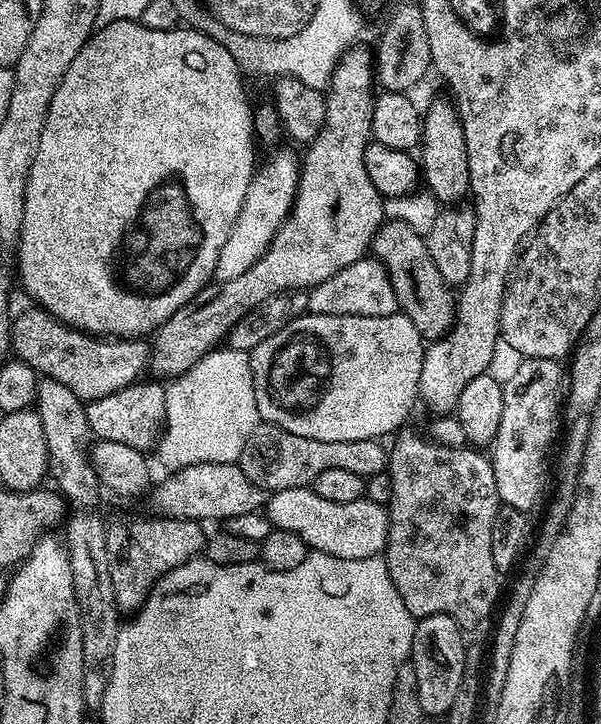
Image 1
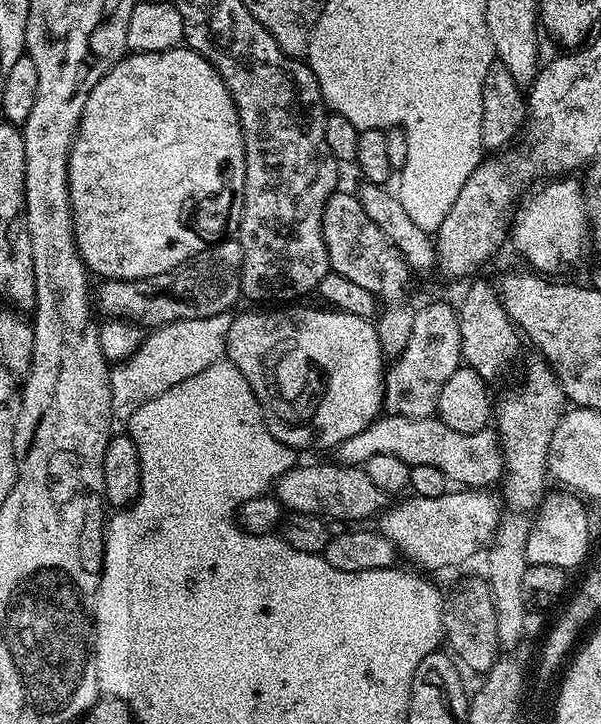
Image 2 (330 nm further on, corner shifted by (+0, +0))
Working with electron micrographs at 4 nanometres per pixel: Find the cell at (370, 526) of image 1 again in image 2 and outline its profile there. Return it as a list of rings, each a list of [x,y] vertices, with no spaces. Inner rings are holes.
[[[450,490],[442,498],[422,498],[412,494],[407,498],[400,498],[396,505],[385,507],[378,517],[378,530],[396,548],[401,557],[413,560],[415,567],[429,568],[436,572],[439,568],[456,568],[464,564],[476,551],[491,544],[496,529],[500,527],[502,519],[501,501],[491,496],[488,490]]]

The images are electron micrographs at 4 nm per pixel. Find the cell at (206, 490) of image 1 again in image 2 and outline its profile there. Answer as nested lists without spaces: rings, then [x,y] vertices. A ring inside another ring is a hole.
[[[297,463],[286,474],[282,474],[274,485],[274,495],[289,513],[305,512],[323,518],[342,519],[347,522],[368,522],[368,519],[379,517],[386,507],[386,493],[378,490],[374,482],[370,482],[370,474],[366,474],[363,467],[355,464],[304,464]]]

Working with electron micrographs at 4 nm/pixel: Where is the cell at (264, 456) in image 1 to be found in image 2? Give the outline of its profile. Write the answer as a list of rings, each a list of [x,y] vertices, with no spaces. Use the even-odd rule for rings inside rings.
[[[381,415],[373,420],[366,430],[346,438],[338,449],[338,460],[342,464],[363,466],[374,454],[394,454],[402,462],[418,466],[435,466],[448,476],[456,486],[467,486],[472,490],[484,490],[503,477],[504,449],[500,447],[500,434],[491,427],[478,430],[474,434],[462,434],[450,430],[439,418],[415,420],[405,416]]]

